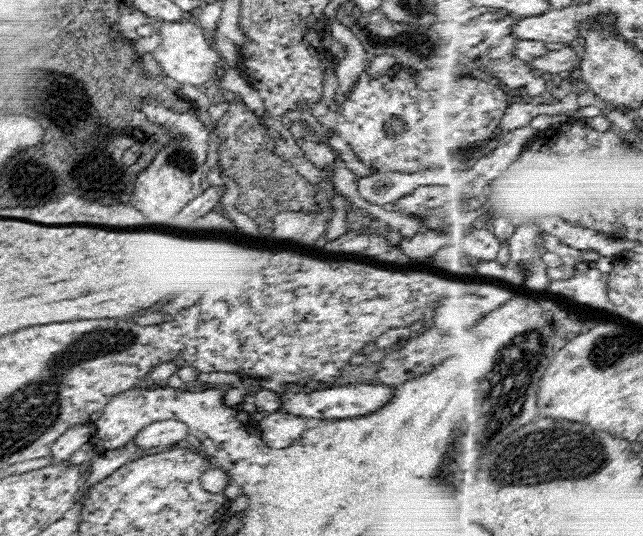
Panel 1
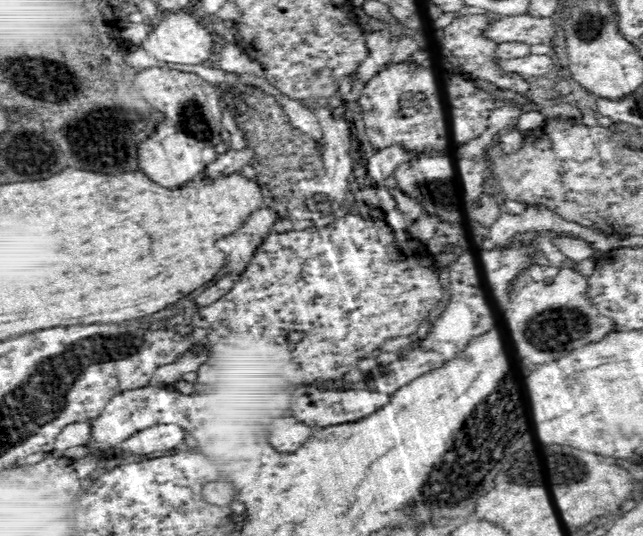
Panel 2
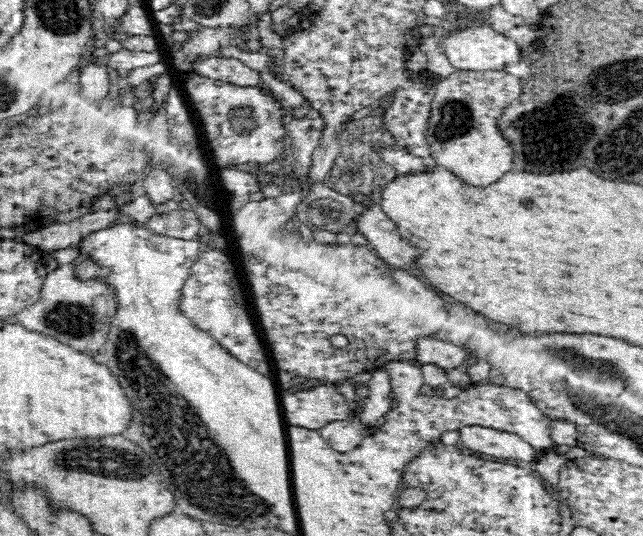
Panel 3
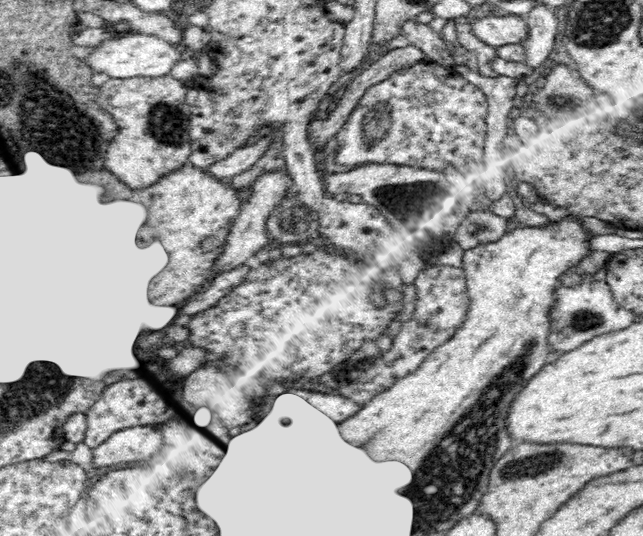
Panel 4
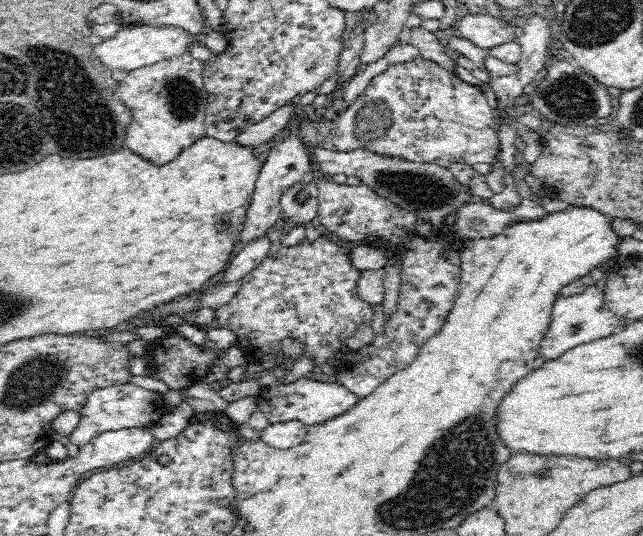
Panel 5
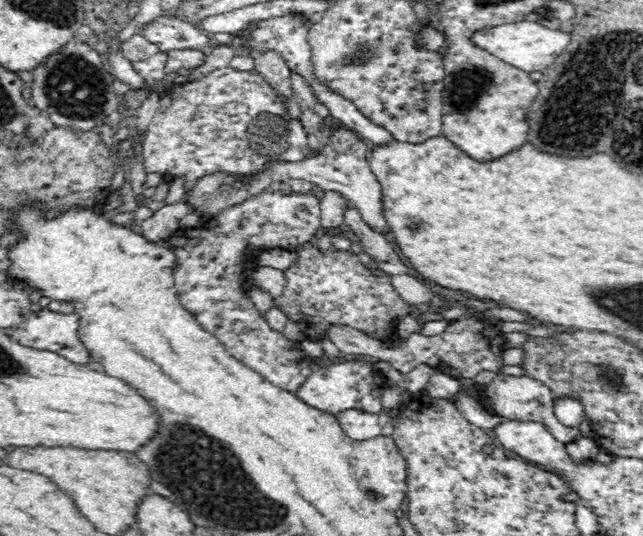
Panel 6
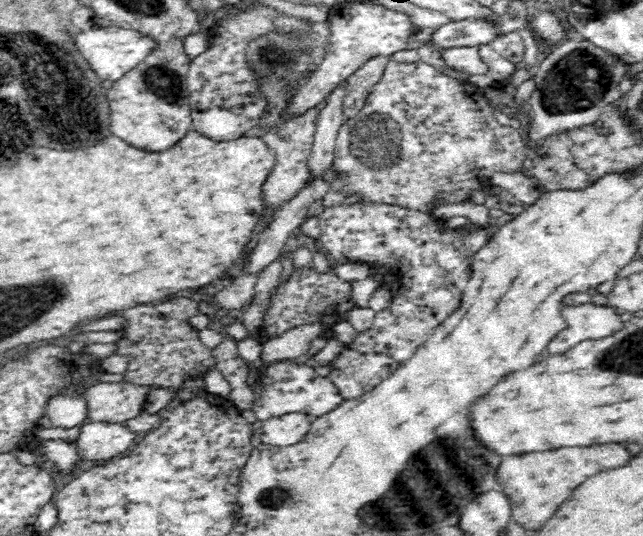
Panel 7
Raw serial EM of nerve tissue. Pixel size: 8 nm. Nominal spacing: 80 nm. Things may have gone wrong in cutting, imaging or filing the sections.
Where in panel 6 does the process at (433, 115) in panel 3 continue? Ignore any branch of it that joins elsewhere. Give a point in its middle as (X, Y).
(484, 99)

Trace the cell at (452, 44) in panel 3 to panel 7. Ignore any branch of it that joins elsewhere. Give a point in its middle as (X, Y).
(112, 51)

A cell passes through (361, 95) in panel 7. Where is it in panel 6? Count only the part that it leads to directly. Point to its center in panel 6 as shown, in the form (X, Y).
(269, 63)

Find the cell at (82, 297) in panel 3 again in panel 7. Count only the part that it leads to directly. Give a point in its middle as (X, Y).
(587, 321)

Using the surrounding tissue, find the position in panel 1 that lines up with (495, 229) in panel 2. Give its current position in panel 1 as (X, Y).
(513, 233)

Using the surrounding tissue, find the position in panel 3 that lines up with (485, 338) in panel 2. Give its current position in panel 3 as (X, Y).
(189, 336)

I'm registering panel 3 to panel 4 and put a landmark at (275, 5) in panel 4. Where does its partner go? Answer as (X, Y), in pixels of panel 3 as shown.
(357, 1)

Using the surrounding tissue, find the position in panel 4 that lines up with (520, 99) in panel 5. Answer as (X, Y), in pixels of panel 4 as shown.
(515, 101)

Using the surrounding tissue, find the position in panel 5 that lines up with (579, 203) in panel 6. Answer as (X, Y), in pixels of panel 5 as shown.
(66, 198)

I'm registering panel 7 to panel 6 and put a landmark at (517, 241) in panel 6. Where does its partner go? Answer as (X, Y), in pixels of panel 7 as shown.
(121, 241)

